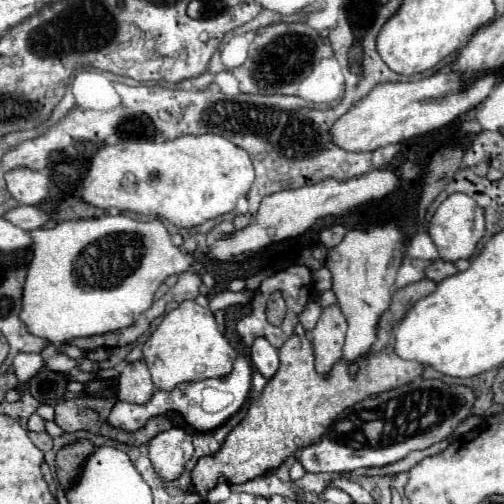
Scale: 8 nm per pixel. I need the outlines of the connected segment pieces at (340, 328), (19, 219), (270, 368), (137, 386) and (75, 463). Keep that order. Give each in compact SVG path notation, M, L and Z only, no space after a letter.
M336 304L324 308L316 328L310 332L316 356L316 370L320 374L328 374L334 362L342 358L346 328L346 318Z
M16 206L12 210L8 210L4 216L4 220L8 220L10 224L16 224L18 228L24 228L24 230L36 230L40 228L44 222L48 222L48 214L42 212L40 208L36 206Z
M256 338L256 340L252 342L250 350L252 350L250 358L252 358L256 370L258 370L266 380L272 378L272 376L276 374L276 370L278 370L278 352L276 352L276 348L274 348L268 340Z
M140 360L124 366L124 370L118 378L118 384L120 384L120 392L117 393L117 397L124 402L144 404L150 400L150 396L154 392L150 372L148 372L146 364Z
M76 440L72 444L66 444L56 454L56 466L58 466L58 480L64 490L72 486L76 480L80 466L84 460L94 452L94 444L90 440Z

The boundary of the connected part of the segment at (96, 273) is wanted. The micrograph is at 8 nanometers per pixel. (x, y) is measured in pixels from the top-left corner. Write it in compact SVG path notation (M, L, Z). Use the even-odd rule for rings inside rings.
M118 214L88 220L64 220L52 230L36 230L30 234L34 240L34 256L28 264L20 320L34 336L50 340L50 346L44 350L48 356L58 354L58 348L70 338L104 334L134 324L138 316L152 306L152 296L158 286L168 276L182 274L196 262L196 254L182 252L170 240L166 226L158 218Z

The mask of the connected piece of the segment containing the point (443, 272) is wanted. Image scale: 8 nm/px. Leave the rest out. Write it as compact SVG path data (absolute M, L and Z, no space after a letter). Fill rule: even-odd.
M434 260L434 262L424 270L426 278L430 278L430 280L434 280L434 282L442 282L444 278L448 278L448 276L452 276L452 274L456 274L456 272L458 272L456 266L454 266L452 262L446 262L446 260Z

